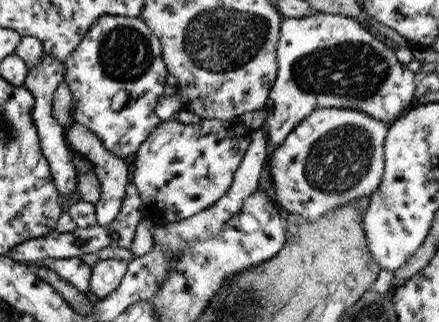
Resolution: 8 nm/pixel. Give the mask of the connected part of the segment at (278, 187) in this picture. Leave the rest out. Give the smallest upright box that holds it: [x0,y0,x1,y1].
[268,108,388,220]

